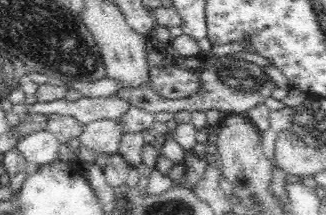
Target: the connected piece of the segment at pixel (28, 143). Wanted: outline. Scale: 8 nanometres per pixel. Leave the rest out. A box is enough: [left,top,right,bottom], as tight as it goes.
[18,131,60,167]

